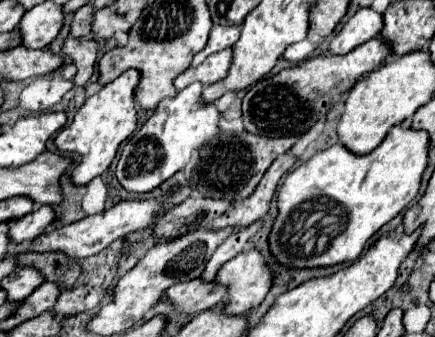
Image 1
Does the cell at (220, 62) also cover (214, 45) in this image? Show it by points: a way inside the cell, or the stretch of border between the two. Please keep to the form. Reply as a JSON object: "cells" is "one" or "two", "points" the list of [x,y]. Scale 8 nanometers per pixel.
{"cells":"two","points":[[191,65],[199,66],[208,56],[211,56],[216,52],[224,51],[226,48],[233,47]]}

